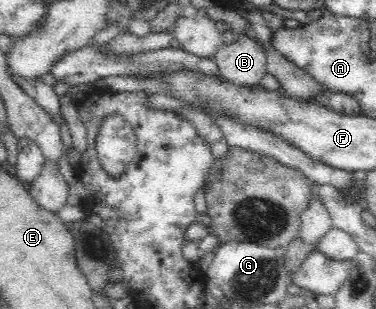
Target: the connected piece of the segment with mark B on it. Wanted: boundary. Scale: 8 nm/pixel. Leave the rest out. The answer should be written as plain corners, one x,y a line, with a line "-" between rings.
235,35
232,44
222,45
212,56
220,74
234,84
258,85
267,73
263,44
248,35

